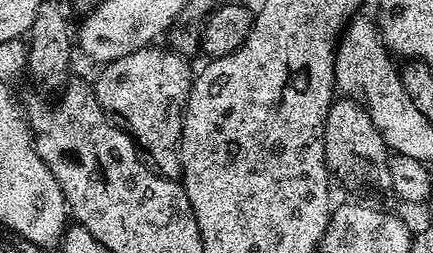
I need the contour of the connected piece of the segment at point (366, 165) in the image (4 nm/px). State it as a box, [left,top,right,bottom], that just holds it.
[326,97,388,187]

